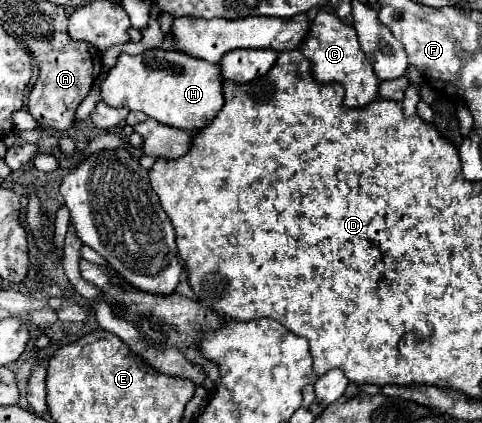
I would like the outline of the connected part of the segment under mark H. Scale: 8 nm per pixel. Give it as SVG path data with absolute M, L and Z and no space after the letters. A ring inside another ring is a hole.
M155 48L137 56L121 54L101 84L101 98L113 108L125 106L139 110L159 124L195 132L205 128L223 108L221 82L223 78L217 64L209 64L207 60L193 58L179 50L167 52Z

